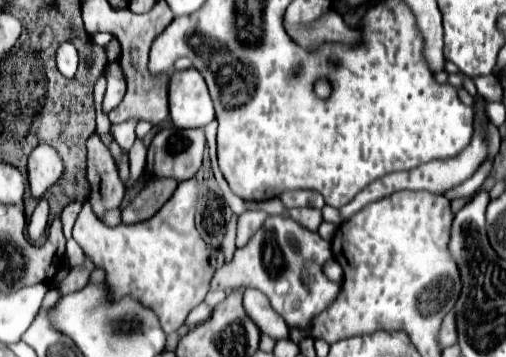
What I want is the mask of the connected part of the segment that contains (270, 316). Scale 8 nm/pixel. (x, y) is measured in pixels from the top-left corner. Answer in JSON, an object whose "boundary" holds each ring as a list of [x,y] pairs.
{"boundary":[[[244,289],[244,311],[258,325],[260,333],[270,335],[272,339],[288,337],[286,321],[268,303],[268,299],[256,289]]]}

